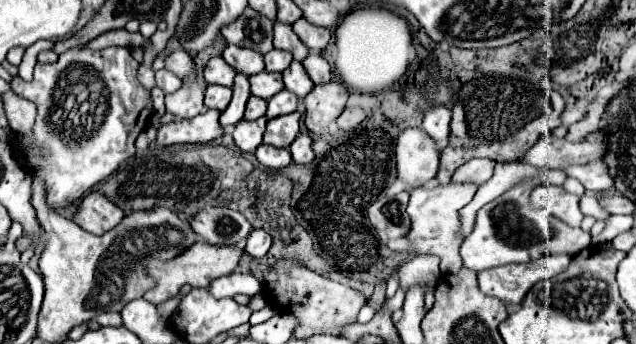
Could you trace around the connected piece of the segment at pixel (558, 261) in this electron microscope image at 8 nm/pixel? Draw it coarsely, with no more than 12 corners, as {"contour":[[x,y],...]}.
{"contour":[[570,255],[478,273],[480,289],[518,305],[530,287],[570,265]]}

